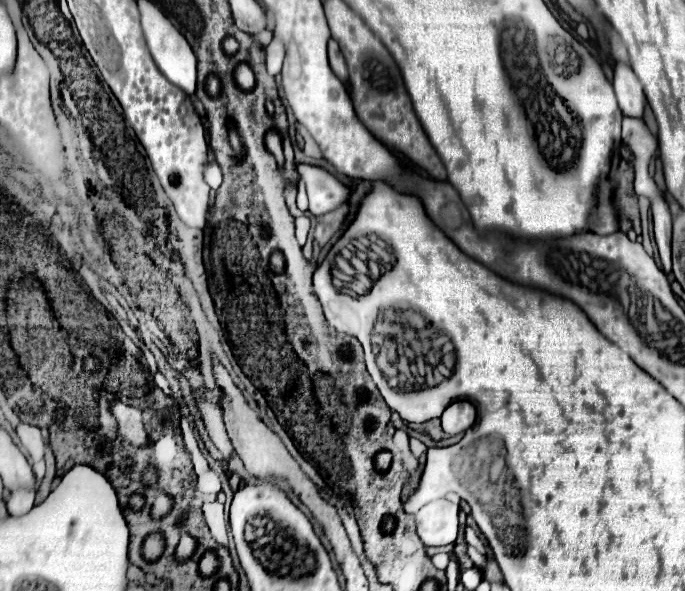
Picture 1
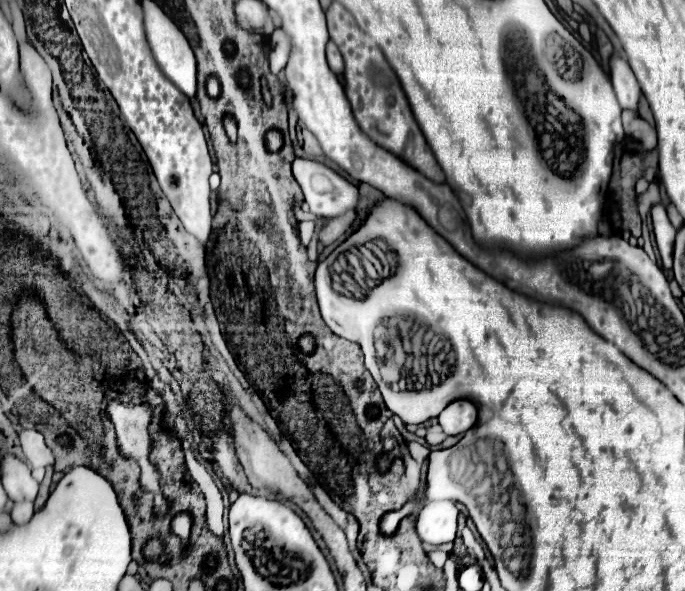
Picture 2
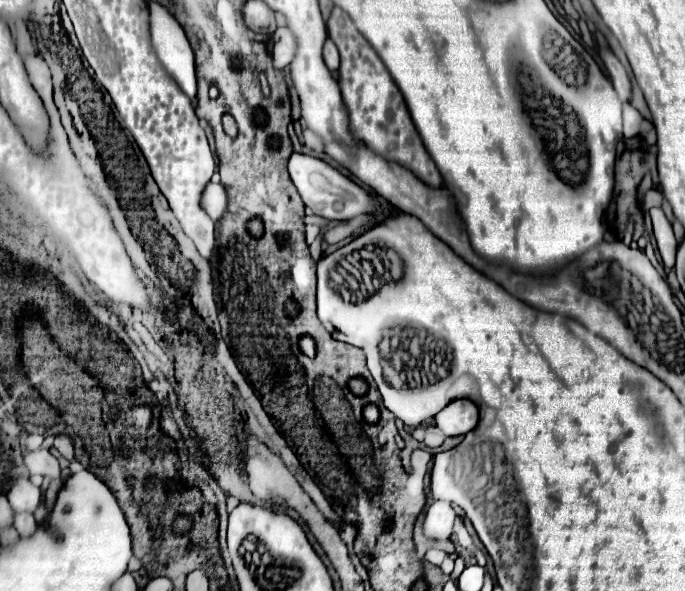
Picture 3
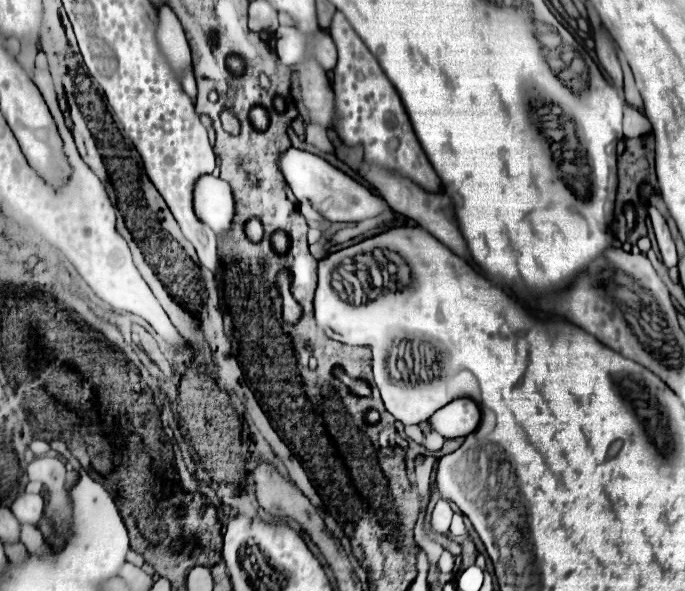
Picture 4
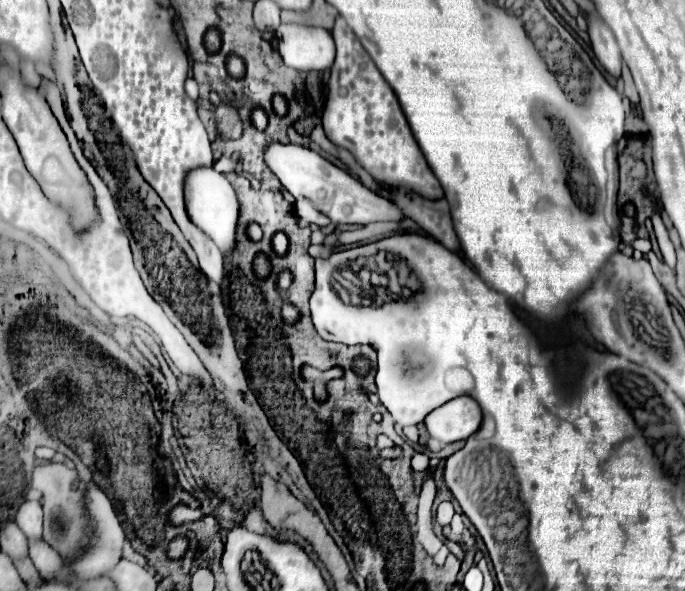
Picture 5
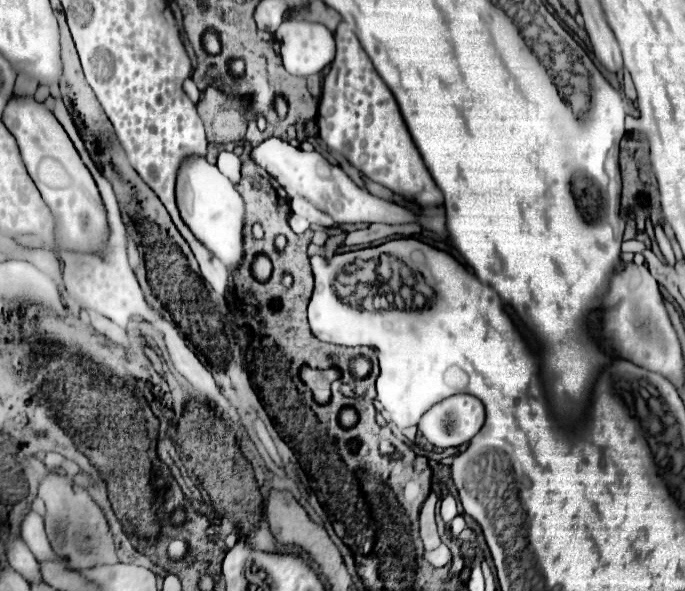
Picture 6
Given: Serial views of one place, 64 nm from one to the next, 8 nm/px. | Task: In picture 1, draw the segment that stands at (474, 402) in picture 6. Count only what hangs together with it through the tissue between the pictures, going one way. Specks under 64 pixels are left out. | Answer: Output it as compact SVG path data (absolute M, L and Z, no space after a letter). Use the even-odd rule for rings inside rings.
M454 402L442 412L440 420L446 434L466 432L476 422L476 408L470 402Z

